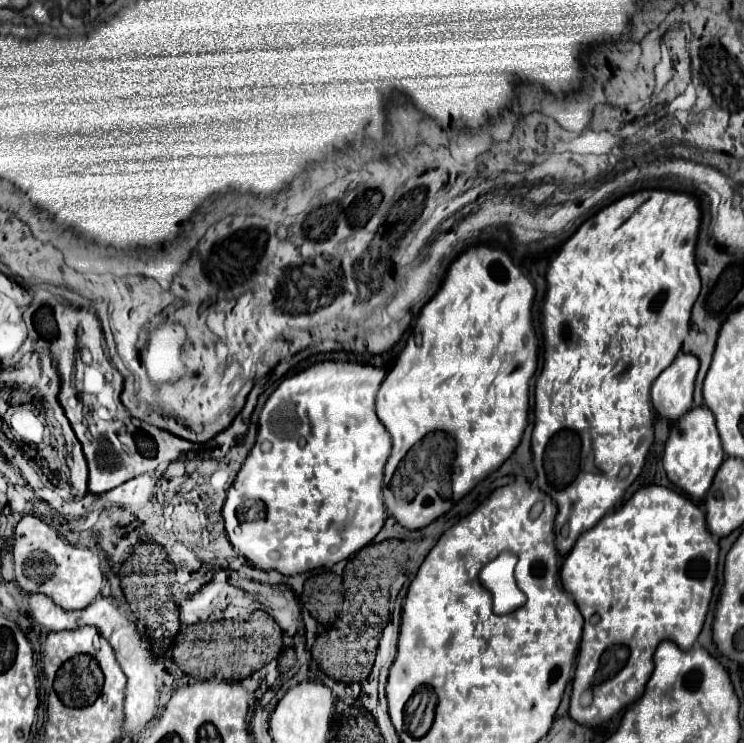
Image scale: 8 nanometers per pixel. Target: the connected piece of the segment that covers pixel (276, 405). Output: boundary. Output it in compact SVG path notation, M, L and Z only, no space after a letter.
M317 362L313 366L309 366L307 370L301 370L289 378L285 378L275 390L273 394L267 398L261 416L259 416L259 434L257 434L257 442L253 446L253 450L249 452L245 464L241 466L233 486L227 492L227 500L223 506L223 518L225 518L225 530L227 536L233 544L233 548L243 554L253 566L261 568L261 570L279 570L281 574L299 574L299 572L307 572L307 570L315 570L315 568L331 568L333 564L349 558L351 554L355 554L357 550L365 548L383 528L385 518L387 518L387 510L383 504L383 468L391 456L391 438L389 432L385 430L385 426L381 424L381 420L375 414L375 394L381 386L385 378L385 370L381 366L373 366L373 364L363 364L363 362Z

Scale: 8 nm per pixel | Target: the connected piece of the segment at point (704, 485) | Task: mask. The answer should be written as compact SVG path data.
M693 406L687 414L673 422L663 452L663 468L667 478L695 498L703 498L709 490L717 468L723 462L721 436L715 426L715 416L707 406Z

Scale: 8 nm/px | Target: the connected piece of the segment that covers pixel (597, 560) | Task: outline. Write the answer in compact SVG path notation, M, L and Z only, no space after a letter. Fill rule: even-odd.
M665 486L639 488L619 510L607 514L591 530L579 536L561 568L561 584L575 598L585 618L569 708L575 722L599 726L639 700L651 676L653 654L661 640L673 640L681 650L689 650L695 644L709 610L717 556L719 544L707 528L705 512ZM595 612L599 612L601 618L597 624L591 624L589 618ZM587 686L593 686L593 702L583 706L581 694Z

